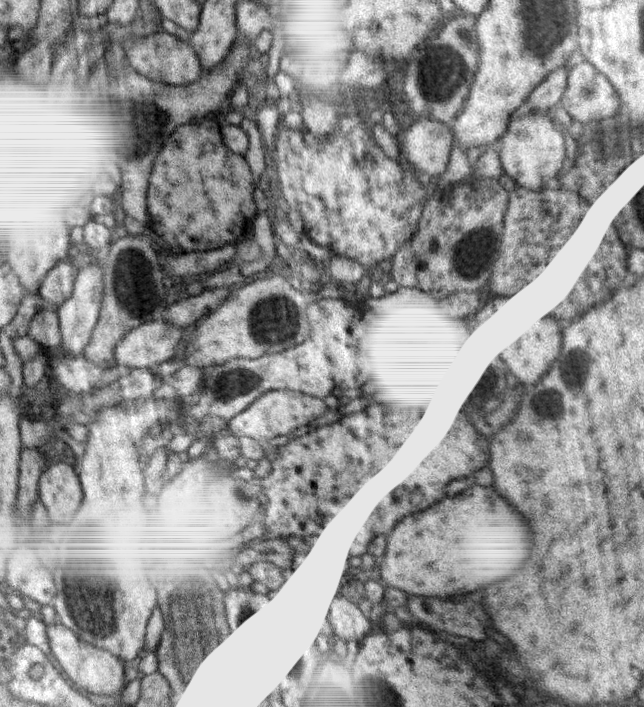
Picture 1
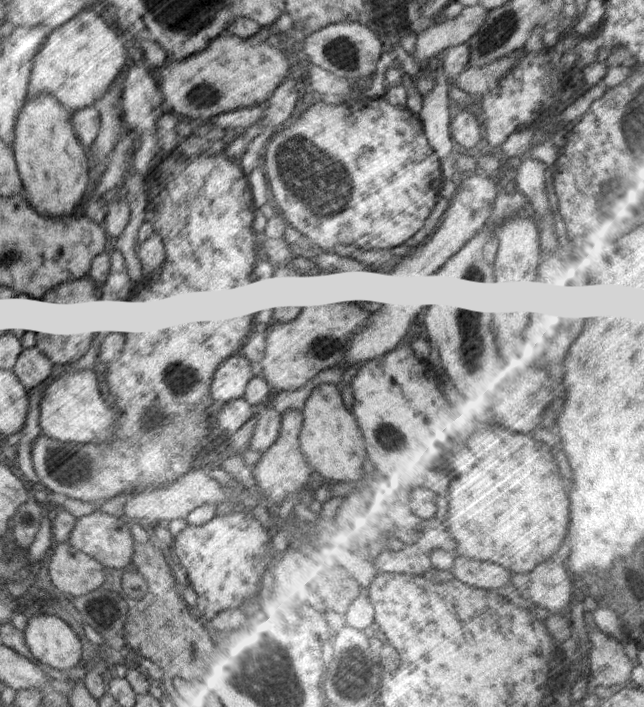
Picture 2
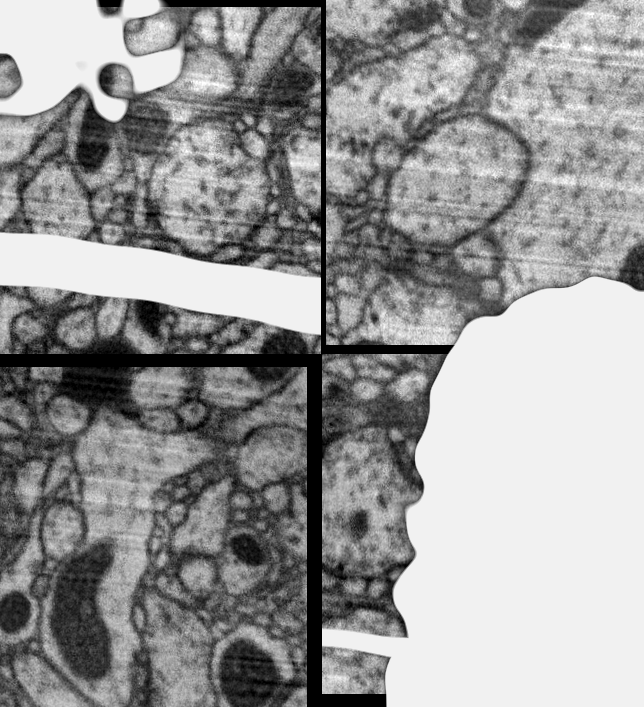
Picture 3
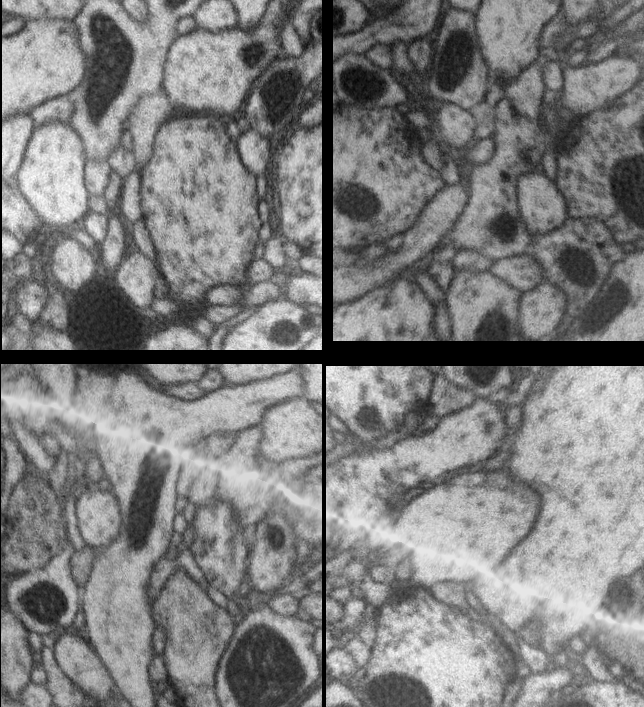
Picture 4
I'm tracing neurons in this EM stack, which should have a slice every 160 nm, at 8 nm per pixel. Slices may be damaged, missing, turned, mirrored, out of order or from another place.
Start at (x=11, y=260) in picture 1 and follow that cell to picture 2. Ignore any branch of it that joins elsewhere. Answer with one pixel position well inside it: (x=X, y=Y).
(x=53, y=167)

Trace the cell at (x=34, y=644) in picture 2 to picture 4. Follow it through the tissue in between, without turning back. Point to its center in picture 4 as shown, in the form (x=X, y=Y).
(x=75, y=656)

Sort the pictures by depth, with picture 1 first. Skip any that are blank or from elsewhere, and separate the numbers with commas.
1, 3, 4, 2

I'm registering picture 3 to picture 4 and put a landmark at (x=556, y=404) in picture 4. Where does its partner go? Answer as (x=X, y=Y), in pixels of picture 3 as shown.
(x=558, y=43)

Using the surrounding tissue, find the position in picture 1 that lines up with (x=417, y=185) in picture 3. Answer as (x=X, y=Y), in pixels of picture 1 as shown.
(x=429, y=544)

